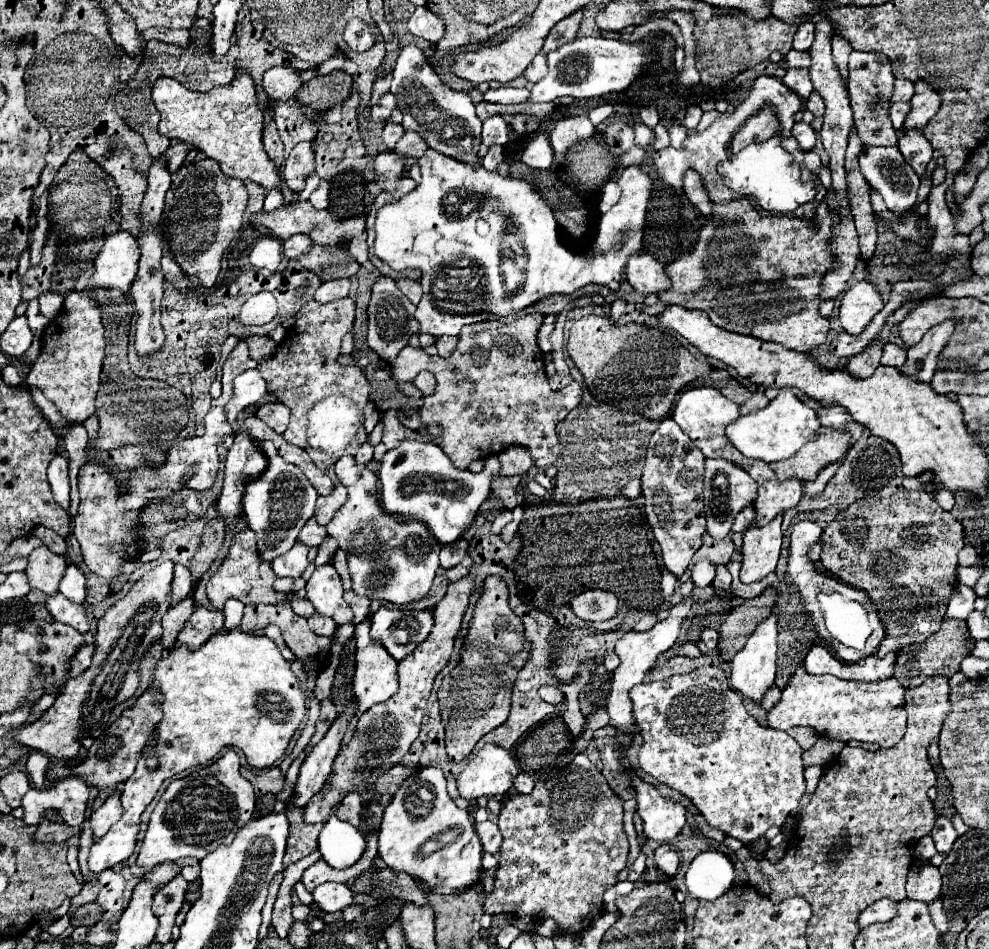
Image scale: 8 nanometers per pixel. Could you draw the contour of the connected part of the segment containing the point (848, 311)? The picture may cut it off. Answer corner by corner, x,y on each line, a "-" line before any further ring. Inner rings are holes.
856,282
842,296
840,304
840,324
848,334
860,334
864,326
874,318
876,312
884,308
882,296
870,282

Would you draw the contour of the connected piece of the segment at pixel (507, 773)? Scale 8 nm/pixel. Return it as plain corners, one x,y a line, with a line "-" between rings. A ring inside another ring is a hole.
484,744
484,748
472,756
460,772
458,792
466,800
506,794
518,772
520,766
510,750
498,744

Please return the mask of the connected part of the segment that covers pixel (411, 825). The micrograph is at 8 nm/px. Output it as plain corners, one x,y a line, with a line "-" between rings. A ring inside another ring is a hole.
426,766
406,778
384,808
378,834
378,856
394,872
406,872
412,878
424,880
434,890
454,872
460,862
460,852
472,836
474,822
468,812
460,810
448,796
444,772
436,766

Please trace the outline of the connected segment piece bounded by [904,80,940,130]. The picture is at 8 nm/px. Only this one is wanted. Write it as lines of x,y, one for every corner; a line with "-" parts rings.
924,80
916,82
916,96
910,100
912,110
904,122
904,128
924,128
926,122
934,116
934,112
940,108
940,92
936,92
930,84
924,84

